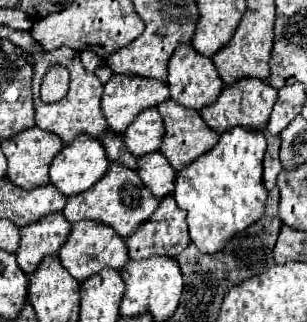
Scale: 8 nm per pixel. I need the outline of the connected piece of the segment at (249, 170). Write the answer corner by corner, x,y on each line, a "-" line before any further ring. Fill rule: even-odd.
234,126
220,134
218,144
182,168
176,176
174,200
188,214
190,238
200,252
214,254
226,240
256,222
266,206
268,190
262,184
262,158
266,140
260,130

